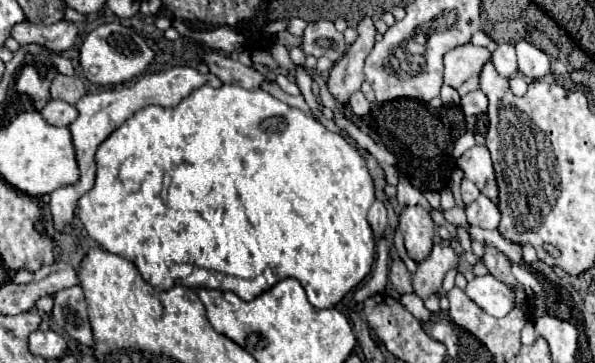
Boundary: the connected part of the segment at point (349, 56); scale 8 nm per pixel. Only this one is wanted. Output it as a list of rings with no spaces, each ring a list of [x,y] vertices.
[[[365,17],[359,27],[357,41],[345,51],[345,55],[333,65],[327,77],[327,89],[339,105],[347,105],[349,97],[361,89],[365,81],[363,63],[375,43],[375,25],[371,17]]]

